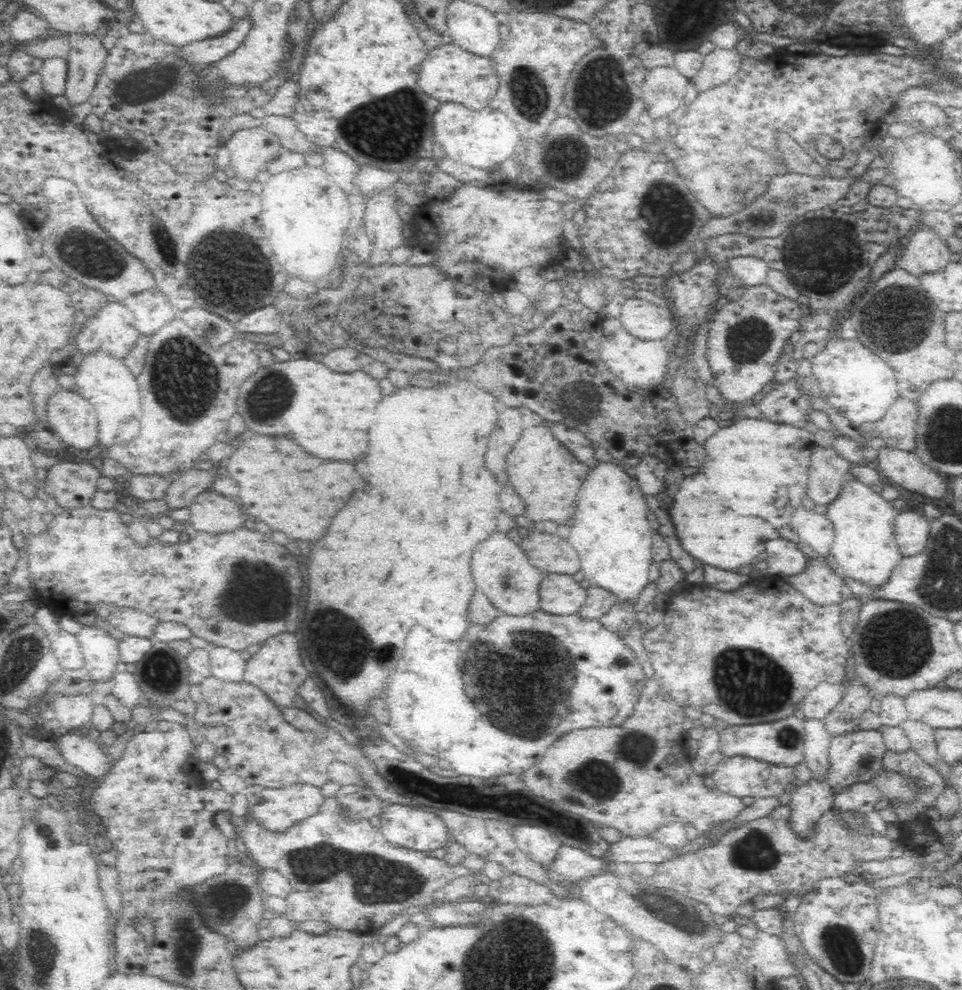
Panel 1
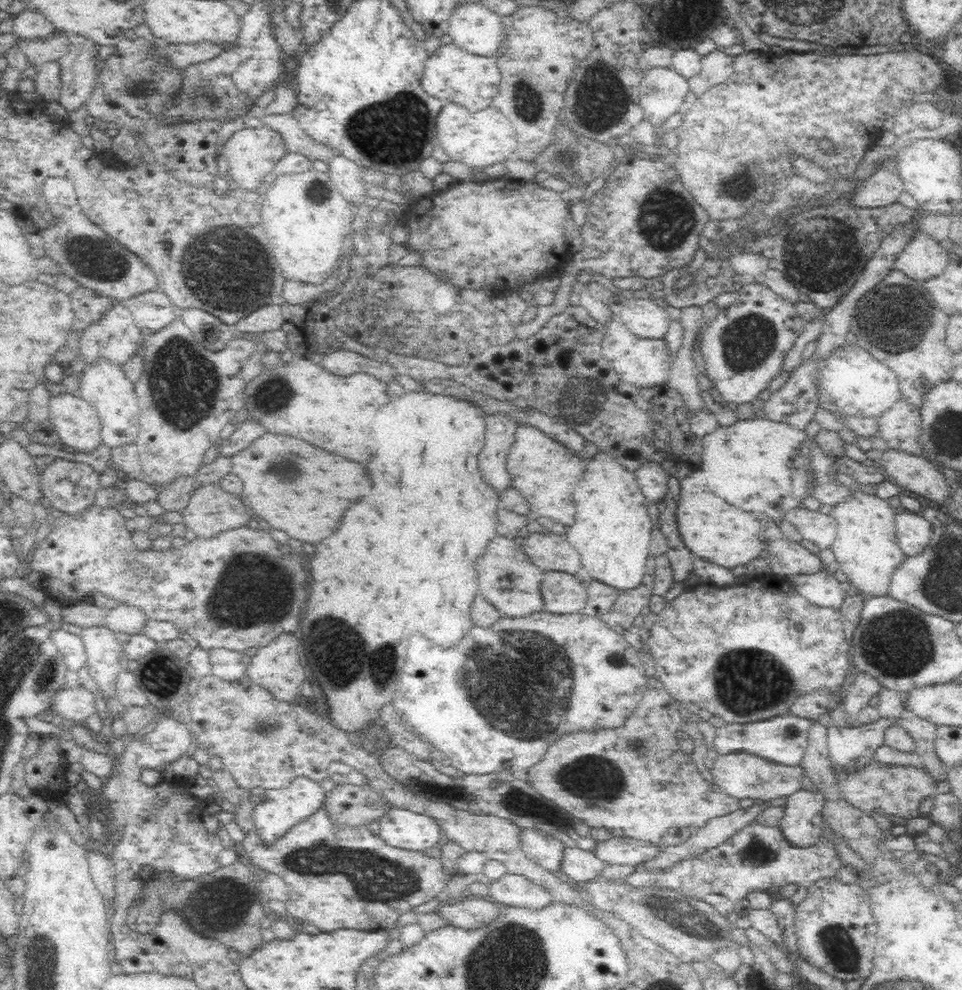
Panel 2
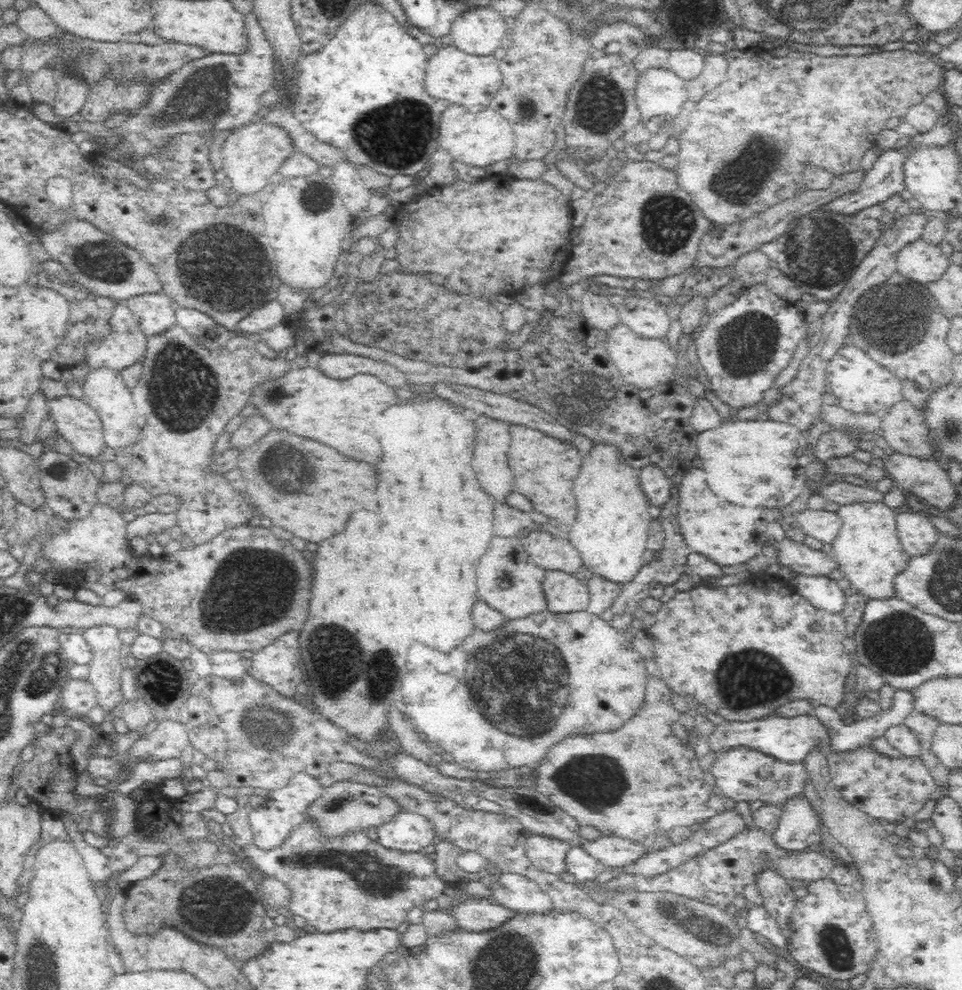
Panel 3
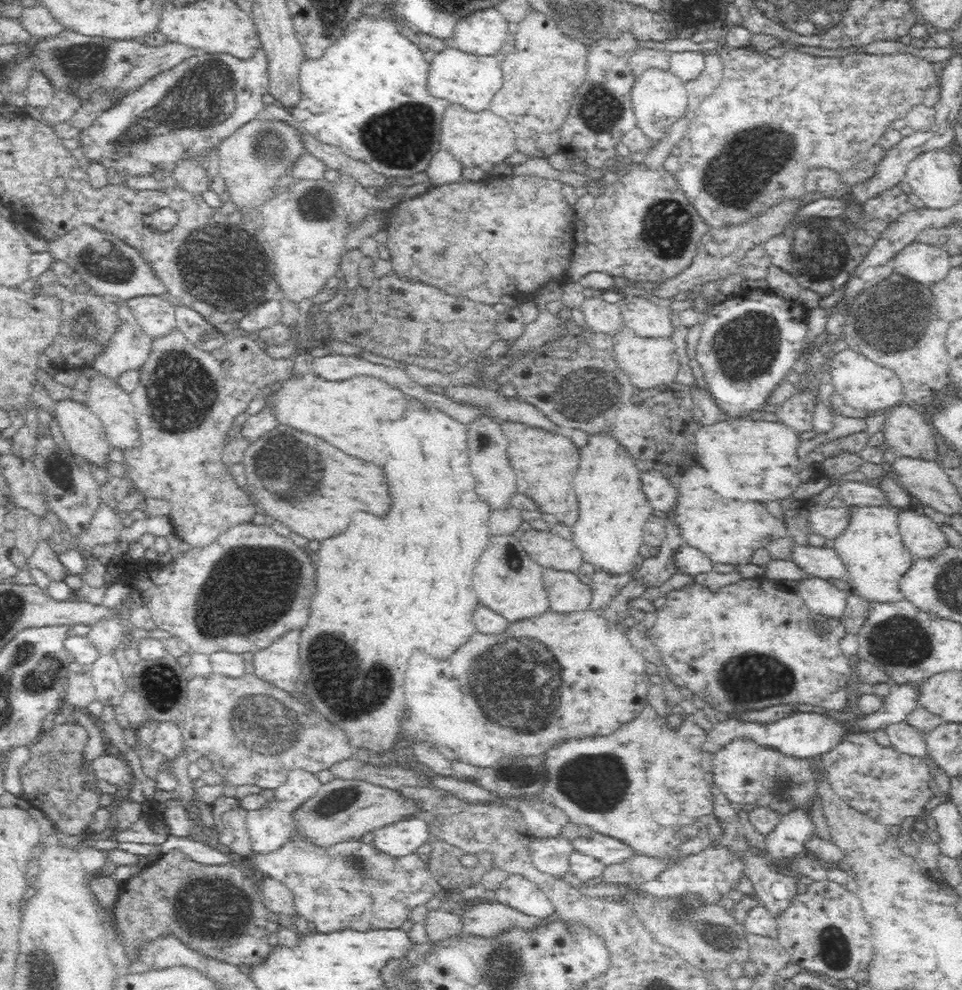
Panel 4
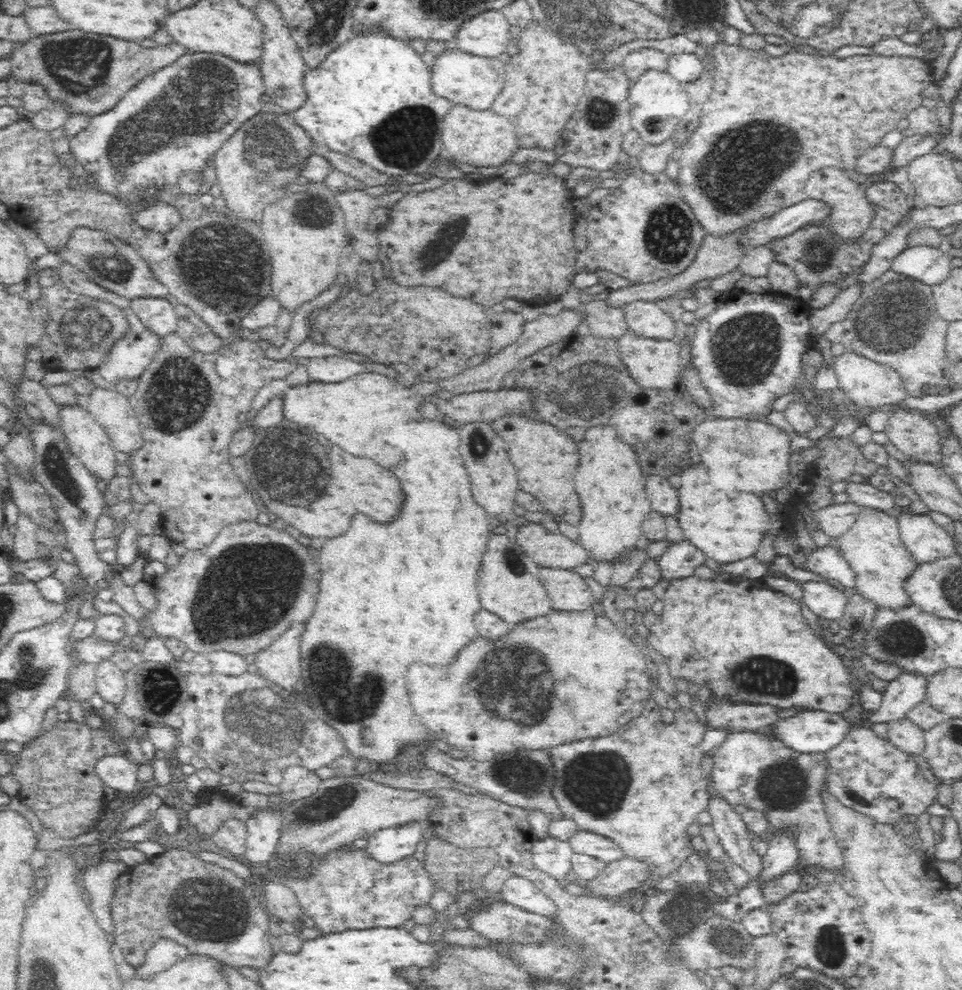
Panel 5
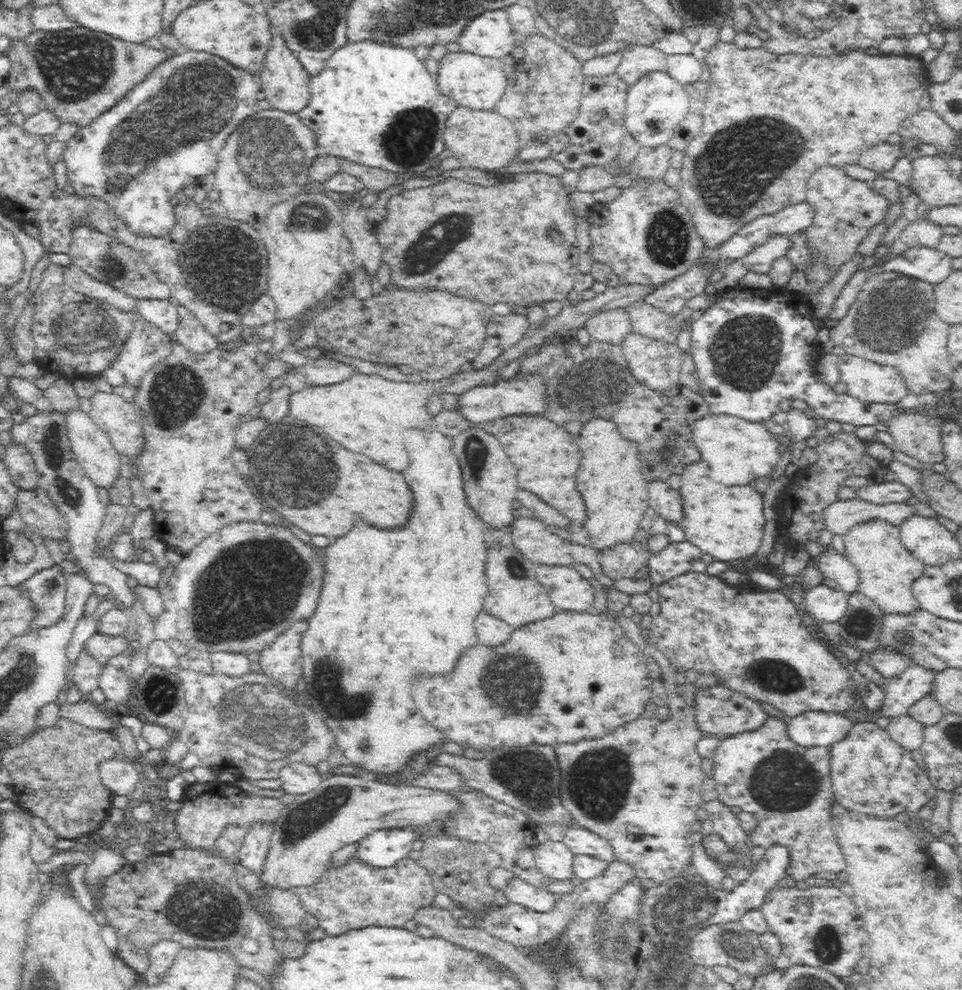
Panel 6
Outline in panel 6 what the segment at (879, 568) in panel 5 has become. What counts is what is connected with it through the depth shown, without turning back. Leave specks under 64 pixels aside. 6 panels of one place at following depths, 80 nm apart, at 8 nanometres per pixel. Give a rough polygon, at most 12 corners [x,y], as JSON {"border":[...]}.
{"border":[[874,517],[848,529],[843,556],[857,592],[884,613],[919,608],[925,565],[898,525]]}

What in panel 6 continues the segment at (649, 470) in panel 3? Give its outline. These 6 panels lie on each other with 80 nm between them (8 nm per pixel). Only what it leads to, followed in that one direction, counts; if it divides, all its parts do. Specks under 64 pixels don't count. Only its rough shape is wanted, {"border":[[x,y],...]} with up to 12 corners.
{"border":[[662,480],[648,483],[649,506],[667,522],[683,518],[680,493]]}

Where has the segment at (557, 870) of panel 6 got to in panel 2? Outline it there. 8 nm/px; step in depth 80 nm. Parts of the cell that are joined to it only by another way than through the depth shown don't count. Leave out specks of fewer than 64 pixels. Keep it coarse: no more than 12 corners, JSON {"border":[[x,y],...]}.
{"border":[[524,829],[521,840],[538,866],[560,868],[566,846],[540,829]]}

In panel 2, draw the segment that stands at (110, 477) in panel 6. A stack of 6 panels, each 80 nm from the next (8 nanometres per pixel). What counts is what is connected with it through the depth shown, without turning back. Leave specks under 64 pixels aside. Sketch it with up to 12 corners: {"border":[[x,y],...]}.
{"border":[[70,390],[49,398],[49,421],[81,457],[100,456],[95,408]]}

